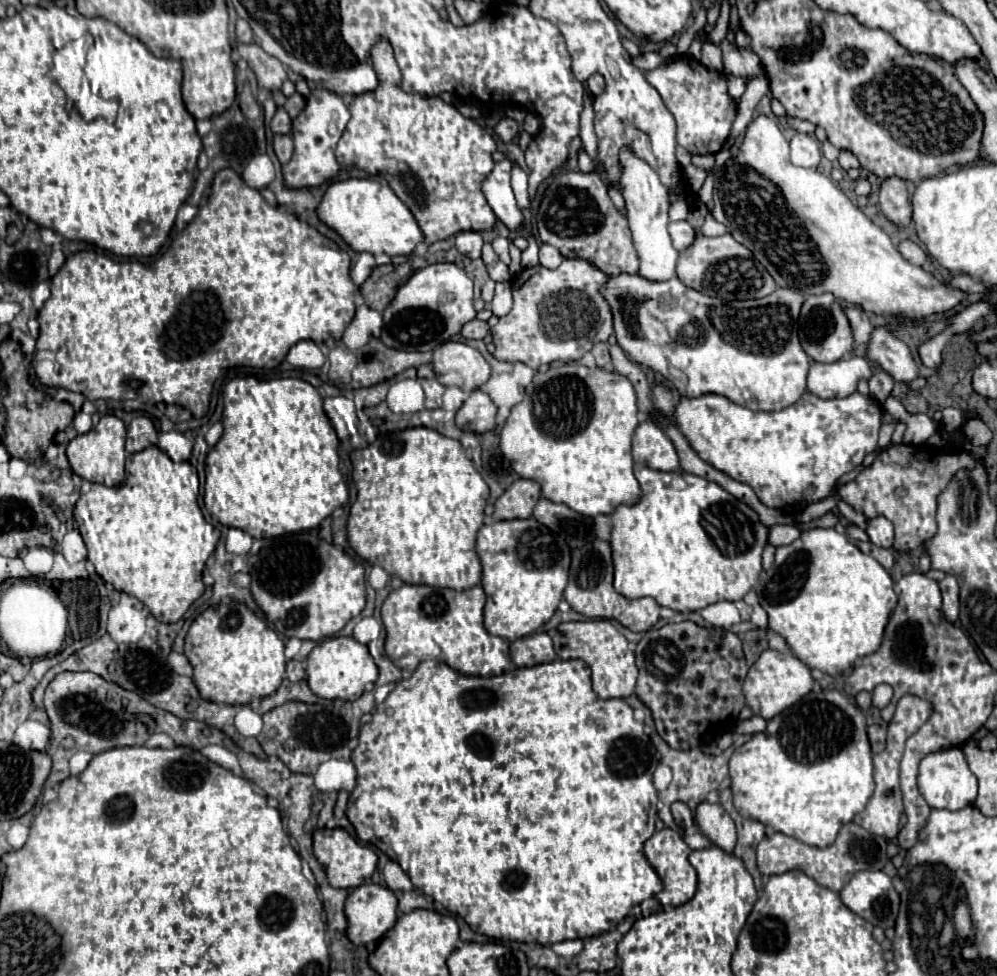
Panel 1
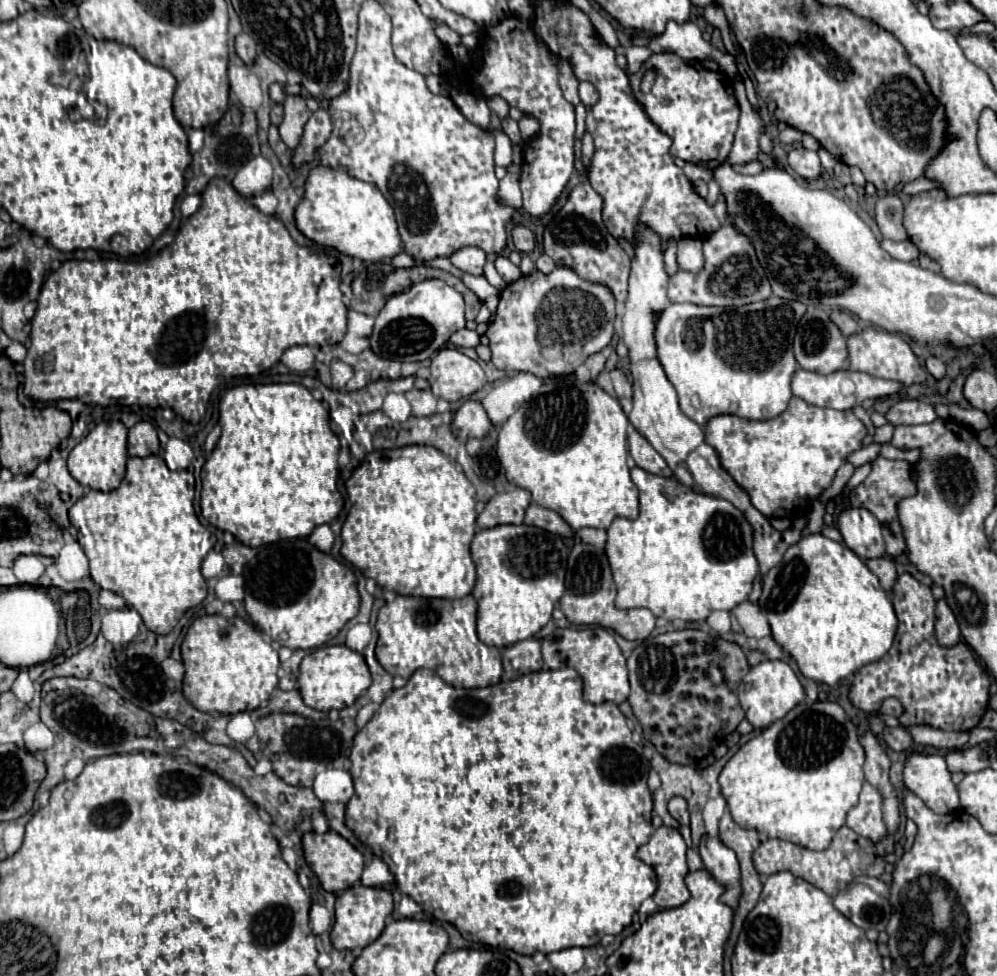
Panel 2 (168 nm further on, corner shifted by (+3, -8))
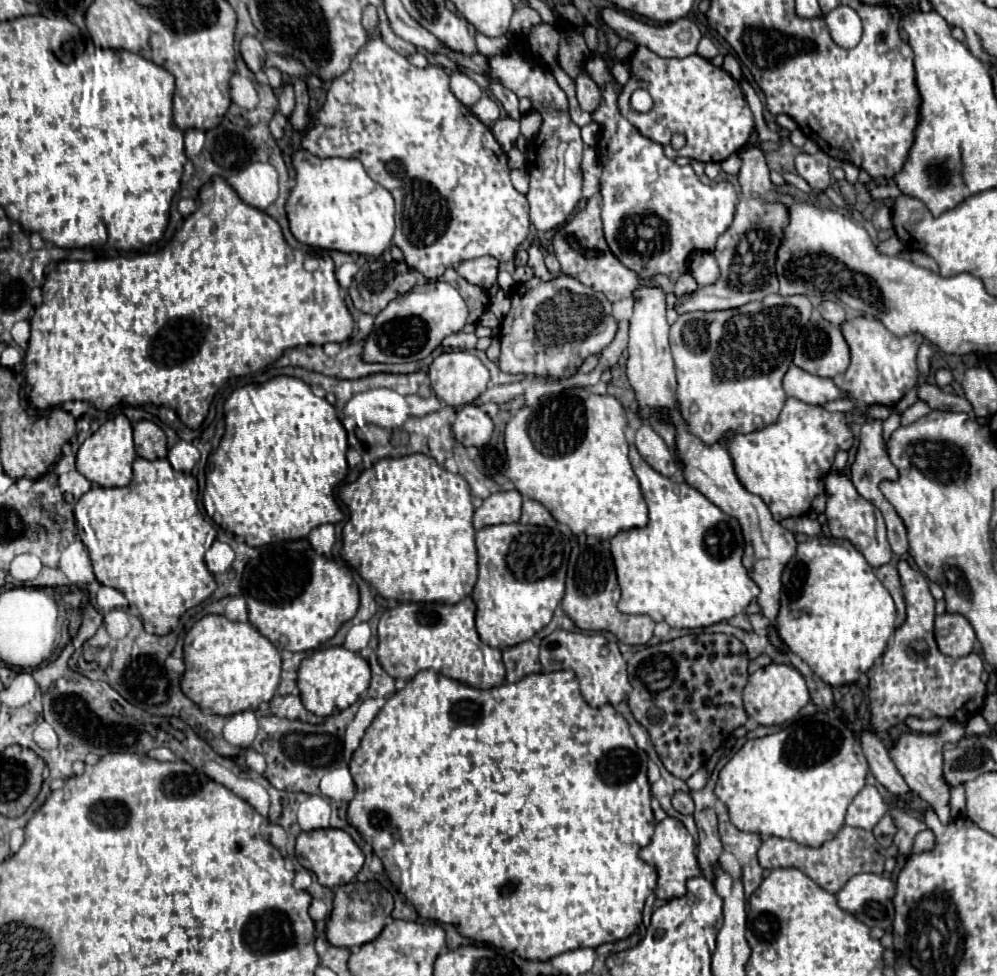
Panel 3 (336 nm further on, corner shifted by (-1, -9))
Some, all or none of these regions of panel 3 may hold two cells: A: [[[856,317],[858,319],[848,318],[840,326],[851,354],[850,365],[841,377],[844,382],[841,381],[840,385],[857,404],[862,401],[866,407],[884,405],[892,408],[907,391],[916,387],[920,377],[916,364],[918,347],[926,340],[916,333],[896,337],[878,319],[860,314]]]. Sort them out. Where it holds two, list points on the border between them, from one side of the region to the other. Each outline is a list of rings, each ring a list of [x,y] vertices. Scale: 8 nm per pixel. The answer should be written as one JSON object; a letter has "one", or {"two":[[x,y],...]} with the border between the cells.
{"A":"one"}

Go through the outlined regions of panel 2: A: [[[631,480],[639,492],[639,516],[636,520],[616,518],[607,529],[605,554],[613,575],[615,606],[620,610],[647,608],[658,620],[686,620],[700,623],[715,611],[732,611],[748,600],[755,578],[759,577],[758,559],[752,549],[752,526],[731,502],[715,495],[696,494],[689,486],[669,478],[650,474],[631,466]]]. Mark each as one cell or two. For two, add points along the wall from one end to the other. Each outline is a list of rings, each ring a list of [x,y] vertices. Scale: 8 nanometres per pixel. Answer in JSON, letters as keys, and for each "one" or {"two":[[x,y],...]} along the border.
{"A":"one"}

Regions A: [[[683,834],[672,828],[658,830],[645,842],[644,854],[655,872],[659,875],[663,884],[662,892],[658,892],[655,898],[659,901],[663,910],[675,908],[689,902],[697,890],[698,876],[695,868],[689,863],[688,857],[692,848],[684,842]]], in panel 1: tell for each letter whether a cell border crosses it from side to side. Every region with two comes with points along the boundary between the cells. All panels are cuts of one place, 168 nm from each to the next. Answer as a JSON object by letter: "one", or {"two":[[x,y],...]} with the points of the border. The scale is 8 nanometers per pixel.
{"A":"one"}

